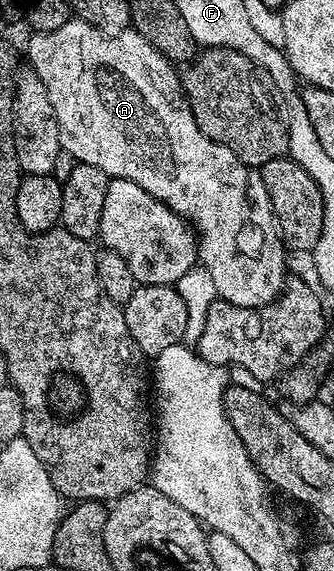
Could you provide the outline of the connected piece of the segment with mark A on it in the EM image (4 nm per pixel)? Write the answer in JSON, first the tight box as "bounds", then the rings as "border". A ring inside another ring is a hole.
{"bounds":[27,19,289,309],"border":[[[72,19],[57,27],[57,31],[32,32],[30,36],[27,57],[31,60],[30,68],[45,83],[45,91],[49,91],[49,103],[53,103],[57,115],[60,149],[73,155],[78,164],[101,167],[108,178],[129,179],[137,187],[145,187],[153,199],[165,203],[165,207],[188,222],[195,230],[198,260],[213,279],[222,300],[243,309],[260,309],[276,300],[285,288],[289,270],[283,262],[285,246],[273,235],[269,224],[268,206],[262,196],[251,197],[246,163],[237,159],[229,147],[211,141],[193,119],[176,66],[141,34],[103,33],[88,21]]]}

